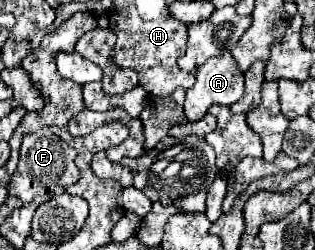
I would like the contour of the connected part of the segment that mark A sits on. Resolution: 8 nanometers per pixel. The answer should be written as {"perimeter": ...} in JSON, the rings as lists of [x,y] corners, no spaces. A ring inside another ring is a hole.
{"perimeter":[[[221,52],[201,64],[195,78],[197,82],[187,90],[185,100],[185,116],[191,122],[203,118],[211,104],[231,106],[243,96],[243,72],[239,72],[231,52]]]}

